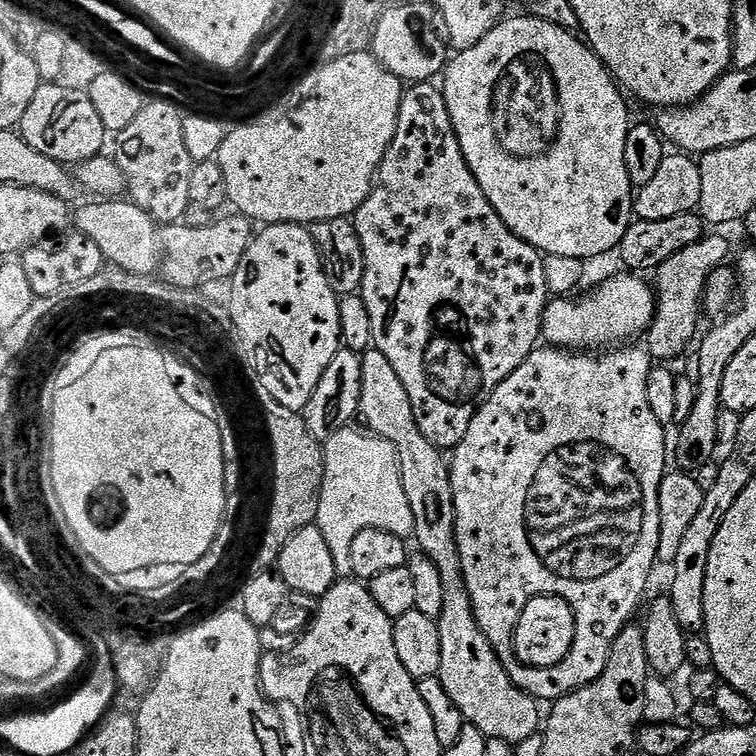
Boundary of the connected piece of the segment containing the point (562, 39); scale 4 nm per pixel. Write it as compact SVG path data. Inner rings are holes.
M521 14L511 20L505 18L496 25L482 42L469 48L461 48L449 59L442 73L442 91L446 106L450 110L450 122L456 131L462 154L490 206L506 222L506 226L515 236L534 246L542 254L561 255L591 262L595 256L604 256L608 251L619 249L626 230L634 219L634 189L626 174L626 134L630 127L628 104L625 93L618 87L608 68L588 47L579 35L570 33L557 24L539 20L527 14Z

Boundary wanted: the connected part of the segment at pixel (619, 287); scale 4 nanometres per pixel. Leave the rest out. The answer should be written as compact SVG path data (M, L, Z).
M624 274L628 276L612 276L604 280L593 292L585 296L575 298L556 298L549 303L544 311L544 326L542 336L553 348L565 350L608 350L613 346L624 346L635 336L643 337L652 324L656 312L656 297L651 283L648 284L636 274Z

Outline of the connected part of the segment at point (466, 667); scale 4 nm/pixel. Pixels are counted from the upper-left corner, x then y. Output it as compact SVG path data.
M371 347L360 357L362 362L362 398L360 399L359 419L365 420L367 431L374 436L381 436L384 440L391 440L396 447L396 457L400 463L400 477L402 490L406 490L406 502L410 502L410 510L414 514L414 530L412 536L420 543L419 551L434 566L438 566L438 574L442 574L442 614L437 618L438 639L442 641L442 666L440 667L440 681L446 686L446 694L450 694L454 706L462 710L465 721L482 730L484 737L490 740L501 740L513 746L520 746L523 740L539 733L542 728L541 705L530 694L526 694L506 674L494 646L482 634L478 626L478 618L474 618L474 610L470 602L470 594L464 585L462 574L462 558L458 554L456 541L456 511L454 510L454 490L452 489L452 469L445 453L435 448L418 430L418 422L414 418L414 406L410 406L410 397L406 395L406 386L402 386L402 378L398 378L394 366L390 366L386 354L382 354L376 347Z

